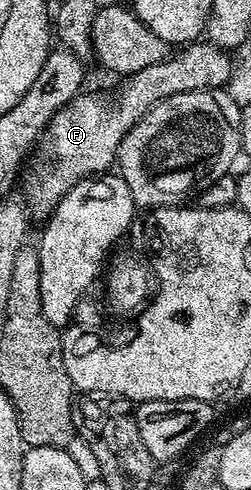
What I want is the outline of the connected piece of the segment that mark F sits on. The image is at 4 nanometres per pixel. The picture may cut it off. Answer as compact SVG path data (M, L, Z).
M207 41L189 43L175 55L169 54L161 63L146 65L130 81L124 81L120 92L116 95L112 107L107 107L96 95L81 93L52 114L48 126L39 140L40 155L48 159L48 163L36 159L28 167L28 199L27 206L31 214L47 220L62 197L74 189L83 179L103 175L108 167L117 162L120 146L126 133L154 104L183 91L202 91L220 89L232 75L232 59L227 50L215 47Z

